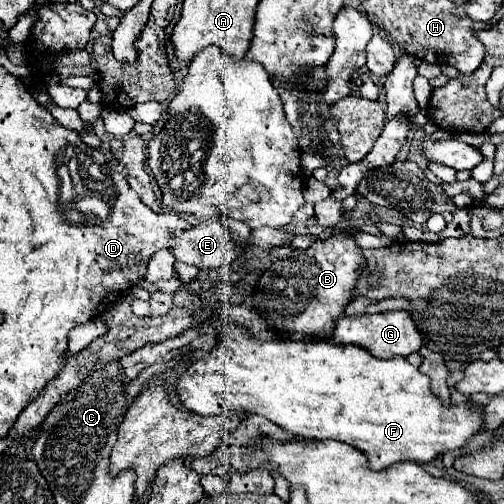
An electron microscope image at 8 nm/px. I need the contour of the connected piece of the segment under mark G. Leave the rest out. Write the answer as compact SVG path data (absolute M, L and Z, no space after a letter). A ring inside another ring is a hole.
M388 311L380 315L362 315L362 317L340 317L336 319L332 341L338 345L362 347L378 359L390 359L394 355L406 357L410 353L416 353L422 345L420 333L416 333L416 327L412 327L412 317L408 315L408 311Z

